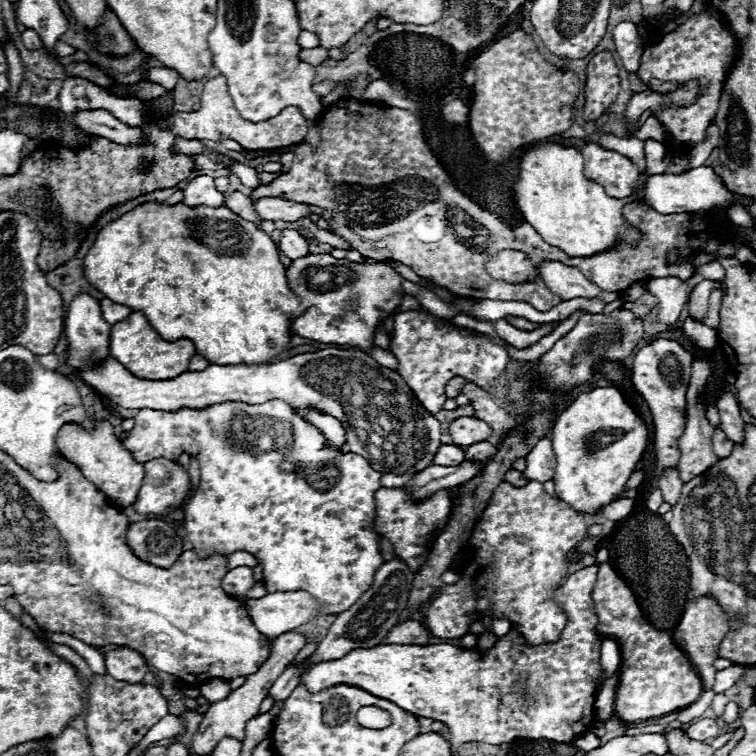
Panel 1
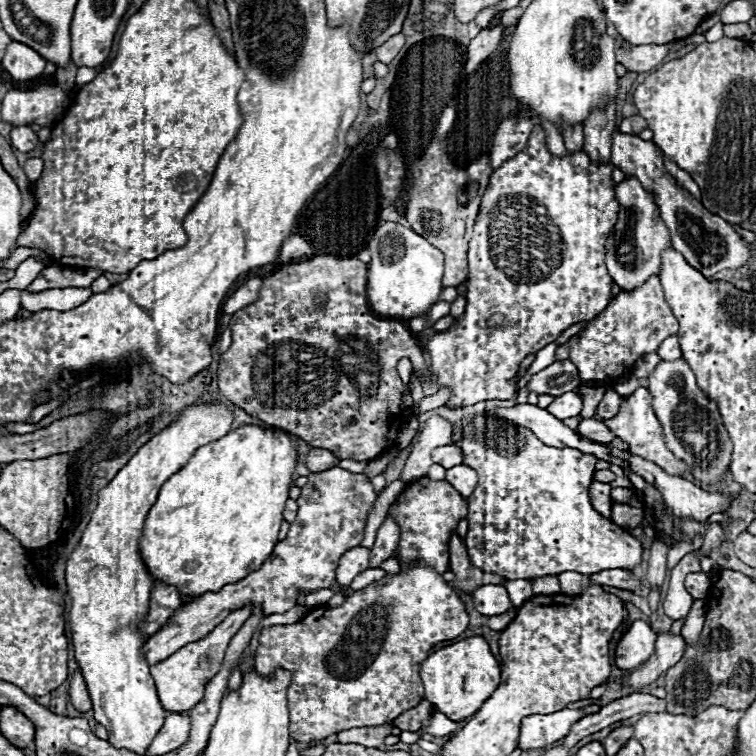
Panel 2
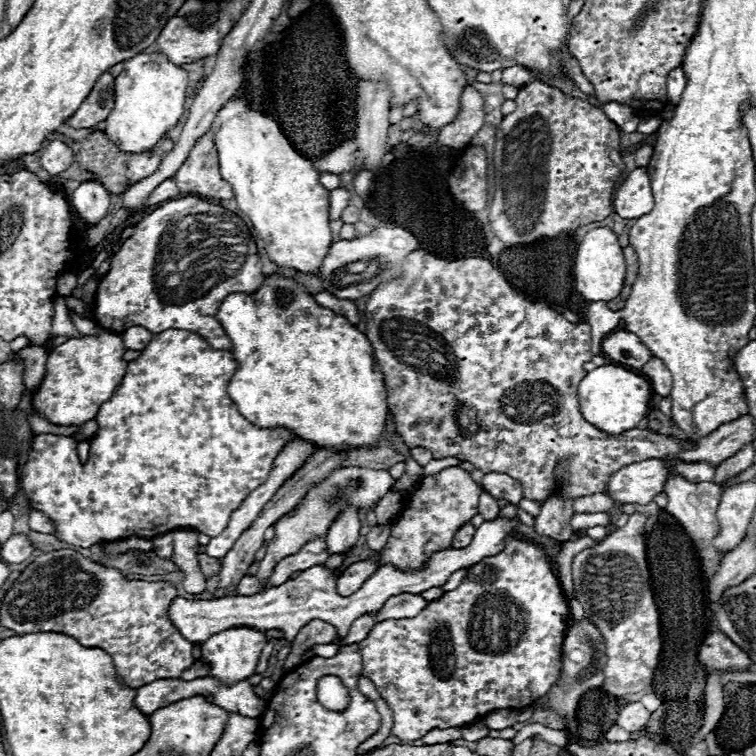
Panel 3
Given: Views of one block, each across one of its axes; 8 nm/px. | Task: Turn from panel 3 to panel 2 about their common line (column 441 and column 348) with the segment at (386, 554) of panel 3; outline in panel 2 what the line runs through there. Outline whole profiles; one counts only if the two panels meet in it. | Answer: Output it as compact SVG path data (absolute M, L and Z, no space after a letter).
M334 466L326 472L310 474L308 484L302 488L302 494L298 498L298 516L290 524L288 536L274 546L266 562L262 562L260 568L250 572L240 582L226 584L216 594L202 594L176 610L170 622L154 636L150 636L148 642L142 646L146 662L158 664L166 660L188 642L196 642L212 632L214 626L218 626L230 612L240 610L248 604L254 606L252 614L258 616L284 614L296 606L300 592L308 596L312 592L332 588L342 554L360 546L360 542L364 540L364 526L374 500L376 492L364 474L352 474L348 470L342 470L340 466Z

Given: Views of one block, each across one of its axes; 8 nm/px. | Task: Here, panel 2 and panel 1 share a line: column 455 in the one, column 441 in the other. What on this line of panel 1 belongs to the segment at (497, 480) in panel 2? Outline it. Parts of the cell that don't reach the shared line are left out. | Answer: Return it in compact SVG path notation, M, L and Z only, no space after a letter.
M326 348L262 366L208 364L202 372L184 372L168 382L136 378L112 356L90 372L80 370L78 374L88 386L94 386L100 396L106 396L122 408L178 410L182 406L206 408L208 404L224 400L262 404L274 398L288 402L296 412L316 408L338 418L348 432L348 450L364 456L370 466L382 474L416 474L432 464L442 444L442 424L422 408L402 376L380 366L360 350Z

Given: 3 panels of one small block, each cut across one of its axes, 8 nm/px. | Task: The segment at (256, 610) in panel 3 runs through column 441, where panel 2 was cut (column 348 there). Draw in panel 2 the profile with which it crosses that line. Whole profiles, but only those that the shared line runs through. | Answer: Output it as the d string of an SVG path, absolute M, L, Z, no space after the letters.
M356 546L352 550L348 550L342 558L340 558L340 566L336 570L336 580L340 586L350 586L352 580L368 570L368 558L370 558L370 550Z

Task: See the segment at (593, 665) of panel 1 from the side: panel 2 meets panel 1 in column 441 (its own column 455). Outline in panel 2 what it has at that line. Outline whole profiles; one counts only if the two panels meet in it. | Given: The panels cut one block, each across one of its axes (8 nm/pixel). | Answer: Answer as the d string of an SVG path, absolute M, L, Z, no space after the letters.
M474 636L452 646L446 646L434 654L430 654L420 668L420 678L424 682L426 700L432 704L436 712L442 712L446 718L460 722L466 716L478 712L482 704L492 696L492 692L500 684L500 666L492 656L490 646L484 638Z

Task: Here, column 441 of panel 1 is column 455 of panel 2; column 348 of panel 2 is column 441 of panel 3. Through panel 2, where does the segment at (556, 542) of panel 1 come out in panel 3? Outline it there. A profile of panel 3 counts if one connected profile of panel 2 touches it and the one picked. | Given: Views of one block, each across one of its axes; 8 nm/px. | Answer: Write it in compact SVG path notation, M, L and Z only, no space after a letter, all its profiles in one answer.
M508 536L506 538L506 546L500 554L496 556L488 556L488 558L482 558L480 562L476 562L474 566L468 568L464 580L458 584L458 588L450 590L450 592L444 592L444 596L440 596L438 600L432 600L426 604L426 608L414 616L414 618L404 618L404 620L384 620L384 622L378 622L370 634L358 644L360 646L360 654L362 654L362 662L364 662L364 668L362 668L362 674L368 676L376 690L380 692L380 696L388 702L390 710L392 710L392 734L398 736L400 740L408 742L408 740L420 740L424 734L428 734L430 730L434 728L460 728L460 726L466 726L470 724L472 720L480 720L482 716L486 716L488 712L494 712L494 710L500 710L500 708L526 708L530 706L532 702L540 700L542 696L548 694L548 690L558 682L560 678L560 654L562 654L562 642L564 642L564 634L566 634L566 620L568 616L568 602L566 602L566 596L562 594L562 588L560 588L560 580L546 556L546 552L534 544L534 542L526 542L526 540L520 540L520 538L514 538L514 536Z

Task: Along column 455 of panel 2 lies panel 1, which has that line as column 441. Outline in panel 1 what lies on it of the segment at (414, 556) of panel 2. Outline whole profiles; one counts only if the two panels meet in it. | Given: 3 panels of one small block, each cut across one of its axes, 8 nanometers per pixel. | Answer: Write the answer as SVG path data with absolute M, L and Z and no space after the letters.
M380 488L374 494L376 500L376 518L374 518L374 530L376 534L390 540L394 546L396 556L414 572L418 574L420 568L426 564L430 556L430 548L426 548L430 536L444 528L448 522L450 510L452 510L452 498L448 490L438 490L430 498L416 502L410 498L406 488Z

